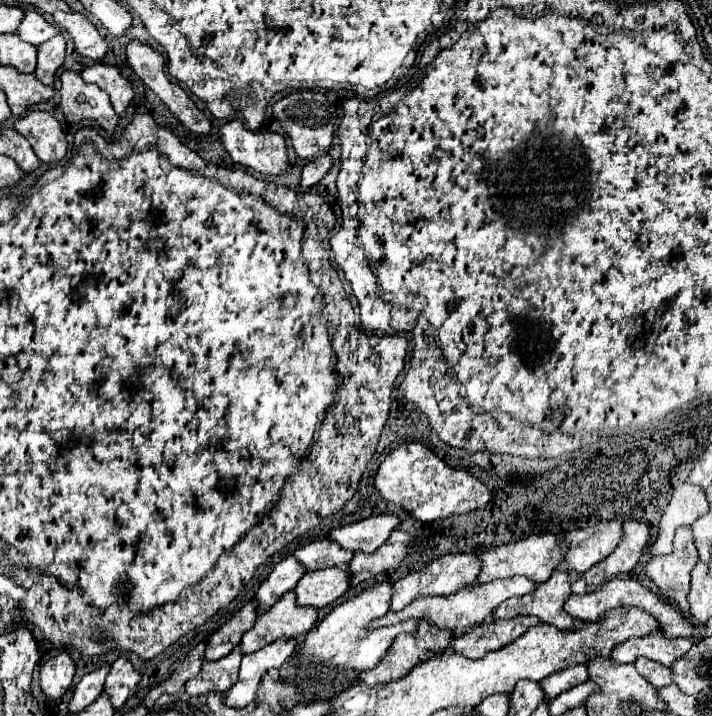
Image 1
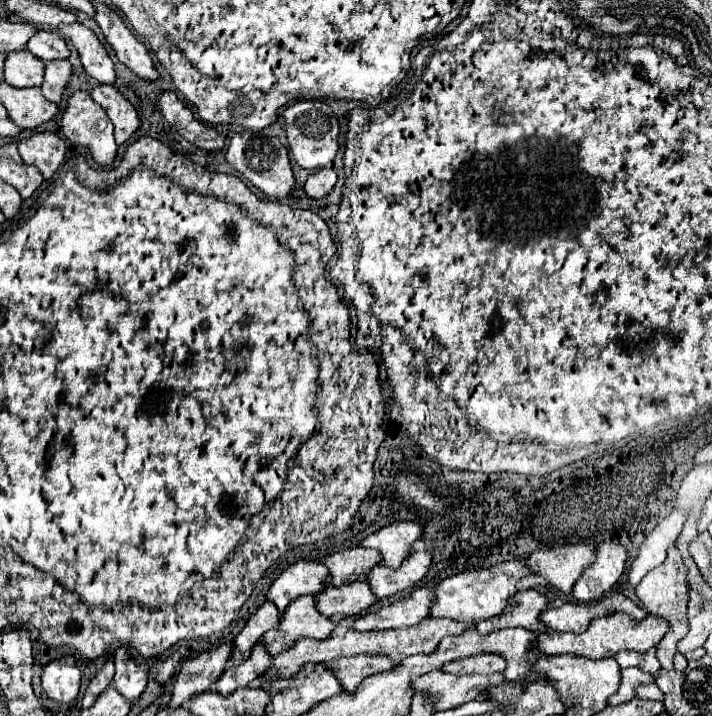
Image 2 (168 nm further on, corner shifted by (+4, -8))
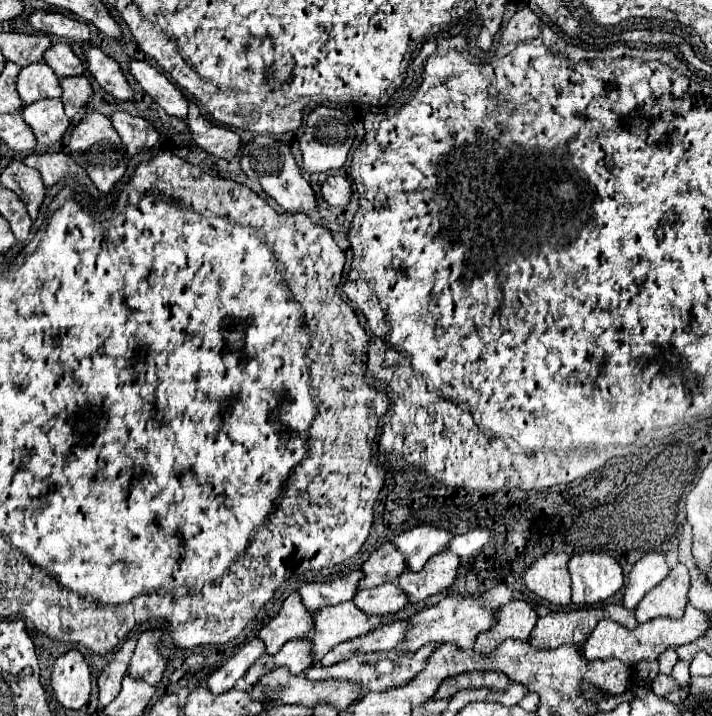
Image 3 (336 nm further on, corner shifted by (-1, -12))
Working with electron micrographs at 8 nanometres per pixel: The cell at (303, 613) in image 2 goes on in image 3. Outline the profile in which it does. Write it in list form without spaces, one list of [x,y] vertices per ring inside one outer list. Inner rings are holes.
[[[353,602],[321,608],[315,614],[315,630],[311,632],[315,660],[321,660],[329,650],[345,640],[353,640],[371,632],[369,616]]]

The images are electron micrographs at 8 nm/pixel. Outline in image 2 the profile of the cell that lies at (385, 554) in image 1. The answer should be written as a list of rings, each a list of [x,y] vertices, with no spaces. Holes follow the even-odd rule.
[[[414,552],[410,556],[404,558],[404,562],[394,570],[394,568],[386,568],[386,566],[374,566],[368,572],[368,584],[370,590],[374,592],[374,596],[384,598],[384,596],[392,596],[400,590],[406,590],[410,586],[414,586],[416,582],[420,582],[430,566],[430,554],[428,552]]]

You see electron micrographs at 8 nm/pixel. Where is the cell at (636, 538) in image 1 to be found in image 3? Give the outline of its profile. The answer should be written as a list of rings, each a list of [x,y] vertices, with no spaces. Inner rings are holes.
[[[583,552],[569,560],[573,580],[573,604],[591,606],[605,602],[623,586],[623,570],[619,562],[607,554]]]

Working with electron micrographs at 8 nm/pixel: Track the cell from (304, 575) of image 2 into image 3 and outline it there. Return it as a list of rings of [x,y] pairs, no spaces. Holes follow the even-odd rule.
[[[361,570],[351,572],[343,578],[335,578],[331,582],[311,582],[303,584],[299,588],[299,594],[303,596],[303,604],[311,610],[317,612],[329,604],[341,604],[353,600],[353,596],[359,590],[359,580],[365,574]]]

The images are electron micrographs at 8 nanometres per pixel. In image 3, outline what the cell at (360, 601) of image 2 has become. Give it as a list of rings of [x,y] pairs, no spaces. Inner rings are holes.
[[[391,582],[371,590],[359,590],[353,602],[369,616],[385,616],[403,610],[409,604],[409,598],[395,582]]]

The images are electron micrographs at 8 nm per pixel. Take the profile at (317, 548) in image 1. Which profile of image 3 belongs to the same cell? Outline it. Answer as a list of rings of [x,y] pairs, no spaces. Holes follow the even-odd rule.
[[[383,544],[379,550],[375,550],[369,560],[361,566],[365,572],[361,588],[375,588],[385,582],[395,582],[405,570],[407,562],[405,556],[395,548],[395,544]]]

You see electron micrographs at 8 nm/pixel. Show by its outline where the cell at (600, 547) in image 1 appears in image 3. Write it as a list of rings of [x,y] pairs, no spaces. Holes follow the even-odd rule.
[[[565,552],[537,558],[523,574],[527,590],[541,600],[567,606],[571,602],[571,578],[567,572],[569,558],[571,556]]]

